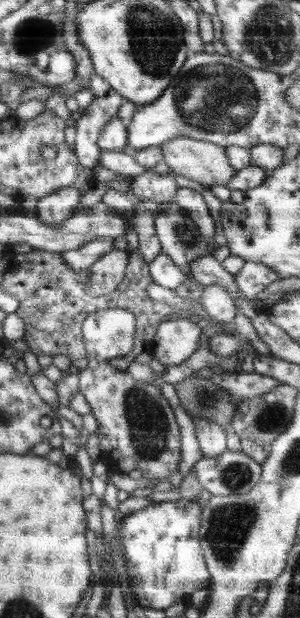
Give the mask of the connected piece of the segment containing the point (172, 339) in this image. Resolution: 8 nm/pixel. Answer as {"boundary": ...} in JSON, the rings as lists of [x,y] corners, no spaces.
{"boundary":[[[187,318],[166,320],[157,327],[152,355],[165,365],[180,365],[198,347],[202,328]]]}

